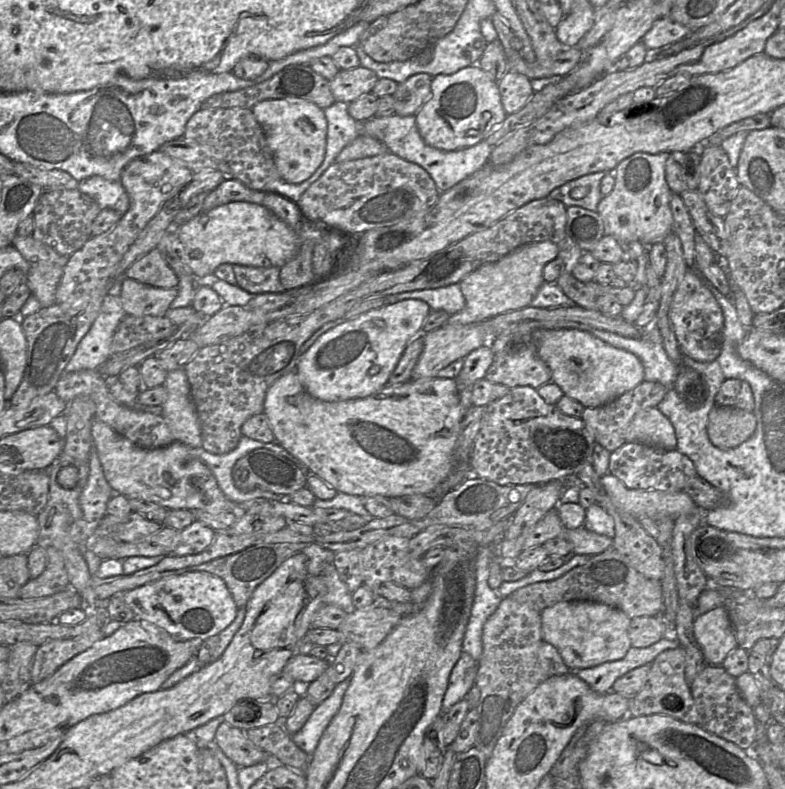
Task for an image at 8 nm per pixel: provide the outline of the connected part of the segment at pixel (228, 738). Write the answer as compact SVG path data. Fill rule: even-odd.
M223 721L215 734L214 742L237 767L252 766L272 761L269 754L256 747L247 737L246 731Z

